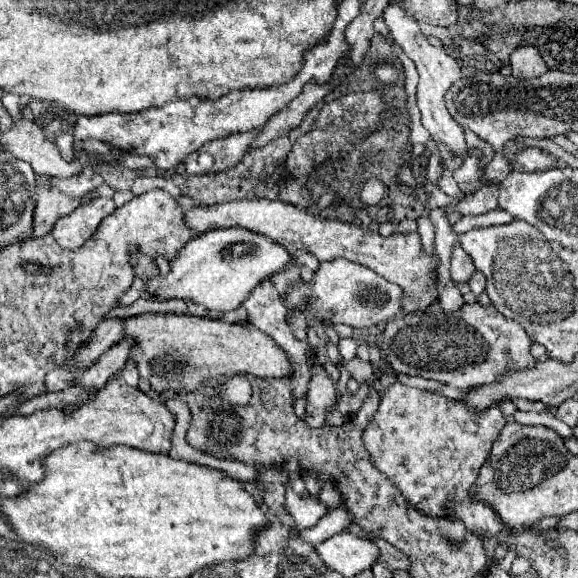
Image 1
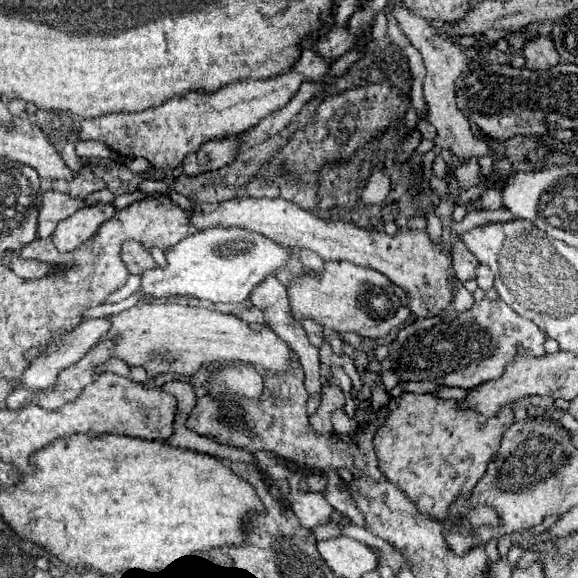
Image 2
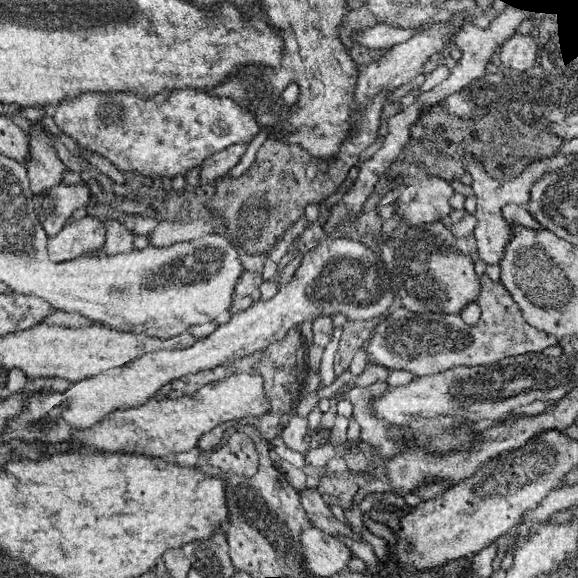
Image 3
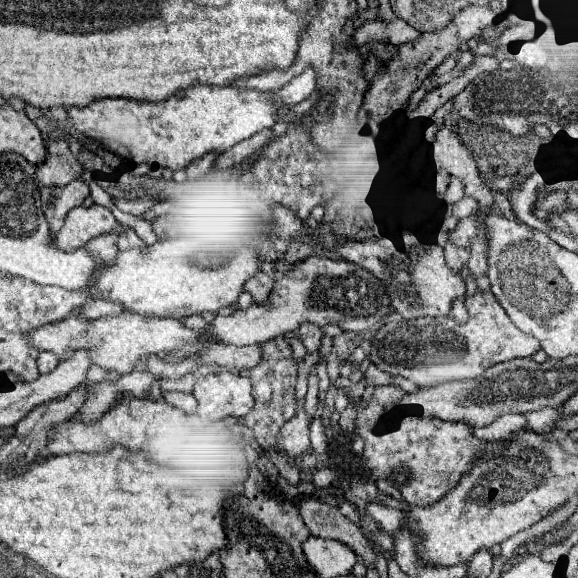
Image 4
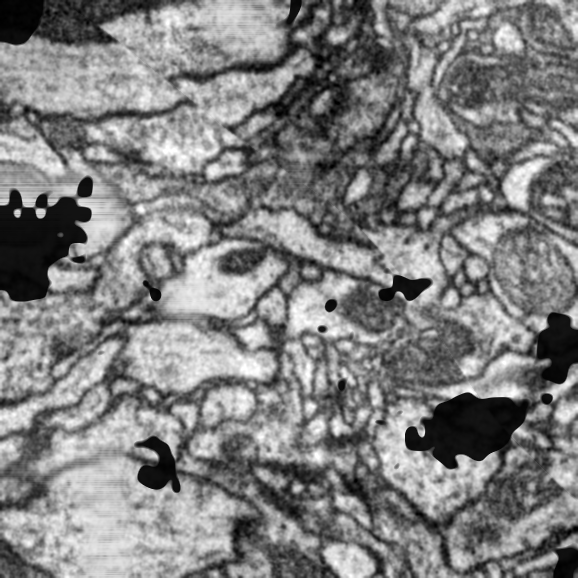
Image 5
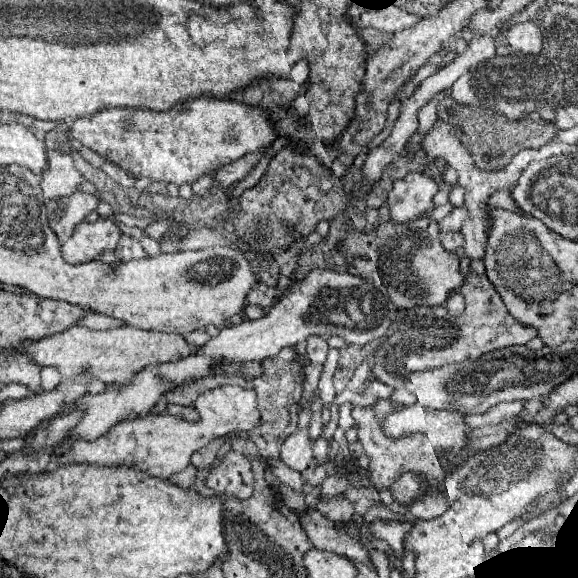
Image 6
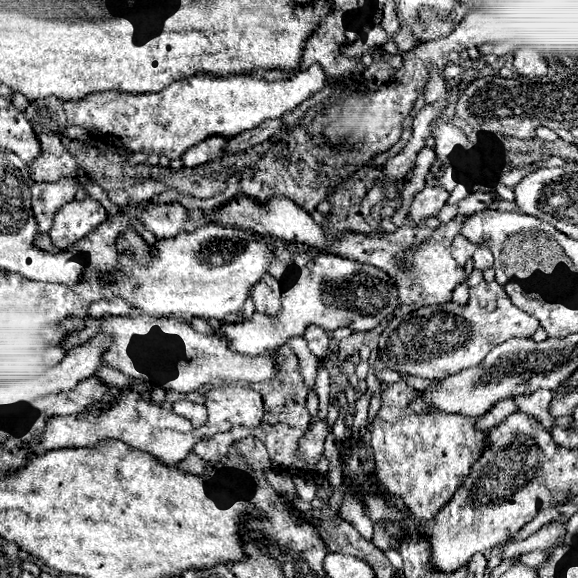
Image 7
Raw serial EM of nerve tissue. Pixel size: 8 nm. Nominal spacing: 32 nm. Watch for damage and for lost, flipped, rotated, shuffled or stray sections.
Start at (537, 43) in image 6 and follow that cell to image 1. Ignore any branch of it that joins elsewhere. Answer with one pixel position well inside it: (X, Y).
(527, 63)

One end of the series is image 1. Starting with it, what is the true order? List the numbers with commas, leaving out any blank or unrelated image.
1, 2, 5, 7, 4, 6, 3

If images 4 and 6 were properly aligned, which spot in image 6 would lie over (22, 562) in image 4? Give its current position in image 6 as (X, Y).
(27, 575)

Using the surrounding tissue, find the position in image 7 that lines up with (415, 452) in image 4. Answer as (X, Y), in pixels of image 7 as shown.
(419, 458)

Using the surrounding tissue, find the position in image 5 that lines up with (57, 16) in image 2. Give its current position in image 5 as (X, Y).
(49, 21)

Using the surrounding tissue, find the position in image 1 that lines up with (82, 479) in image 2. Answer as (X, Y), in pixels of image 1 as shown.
(87, 486)

